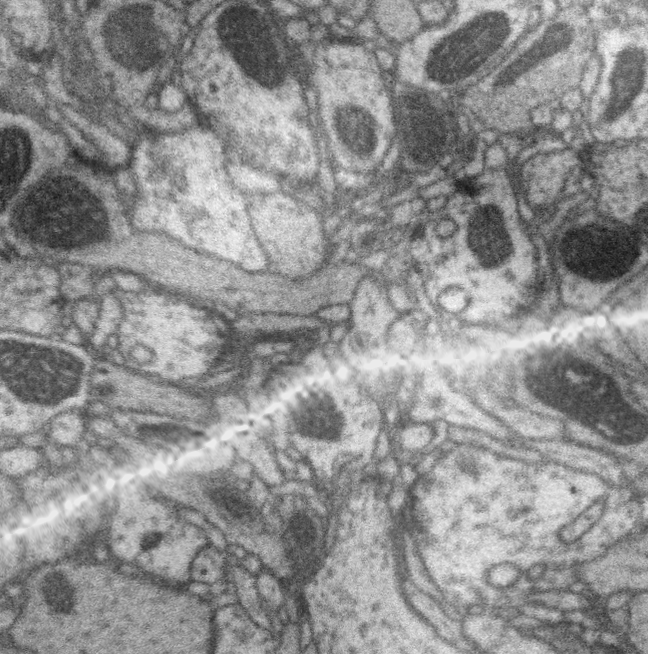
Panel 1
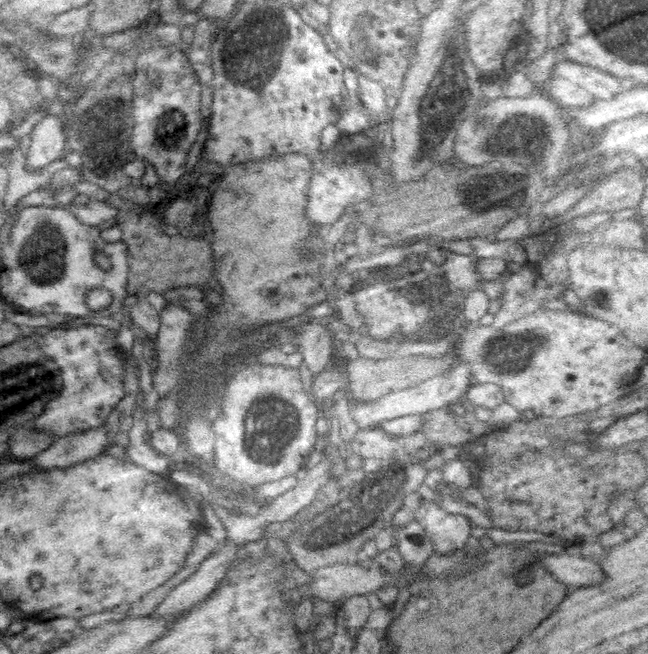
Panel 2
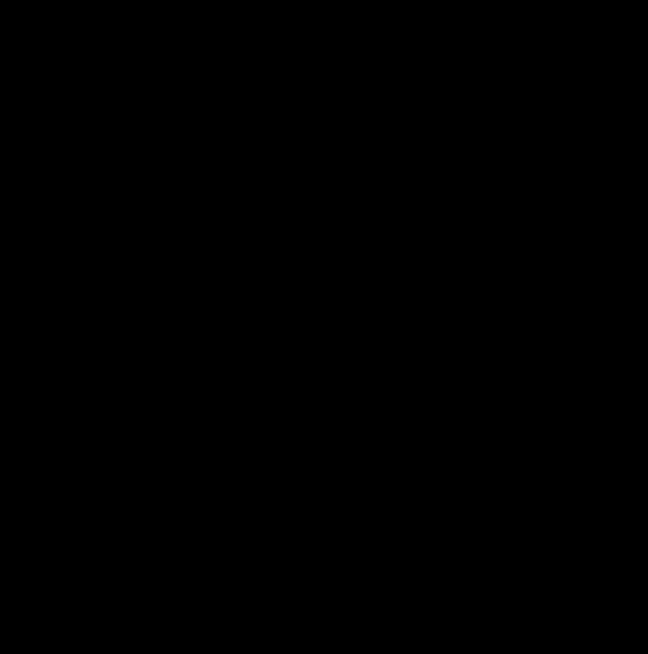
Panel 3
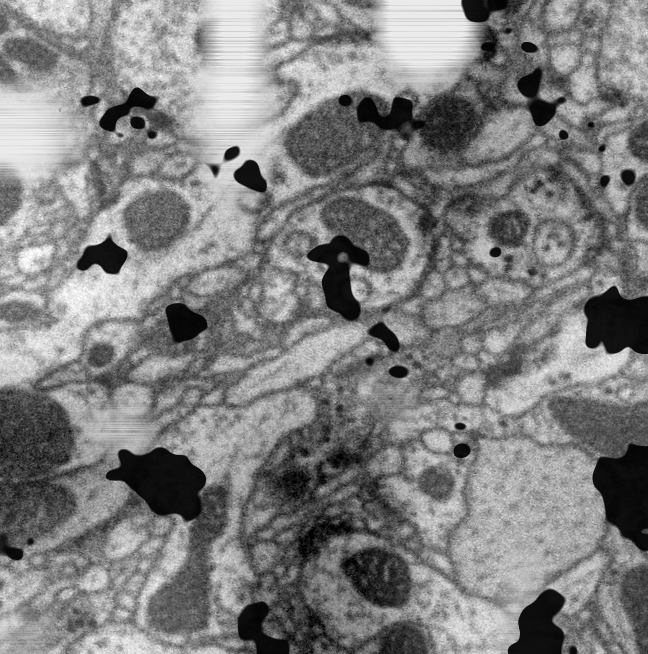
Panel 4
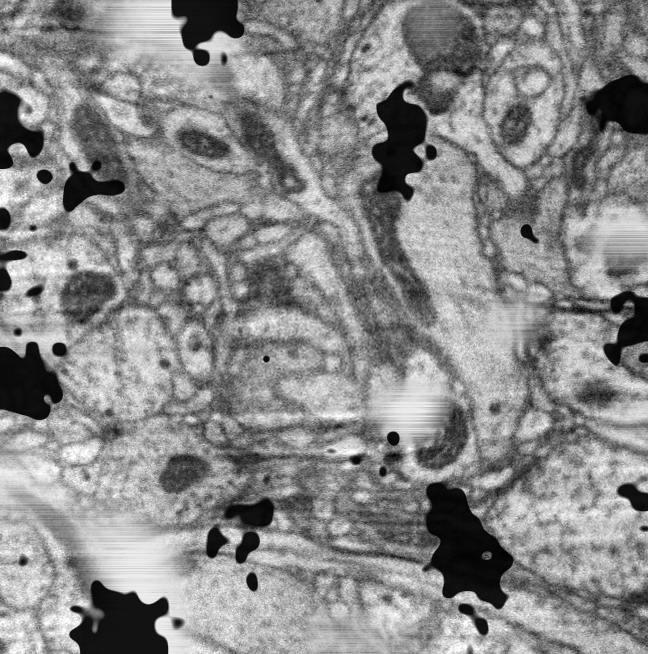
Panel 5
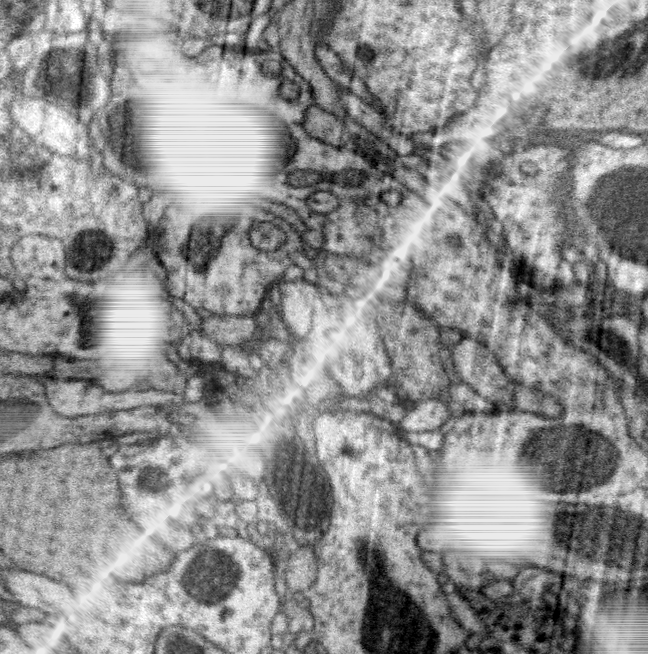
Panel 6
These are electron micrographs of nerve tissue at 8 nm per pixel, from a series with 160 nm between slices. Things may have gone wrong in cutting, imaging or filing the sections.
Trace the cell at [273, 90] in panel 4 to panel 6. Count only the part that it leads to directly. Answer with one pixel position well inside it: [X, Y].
[326, 128]

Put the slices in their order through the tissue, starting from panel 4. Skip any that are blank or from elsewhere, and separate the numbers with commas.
4, 6, 1, 2, 5

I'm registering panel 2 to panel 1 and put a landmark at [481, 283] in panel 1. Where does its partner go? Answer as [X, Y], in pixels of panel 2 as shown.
[65, 286]

